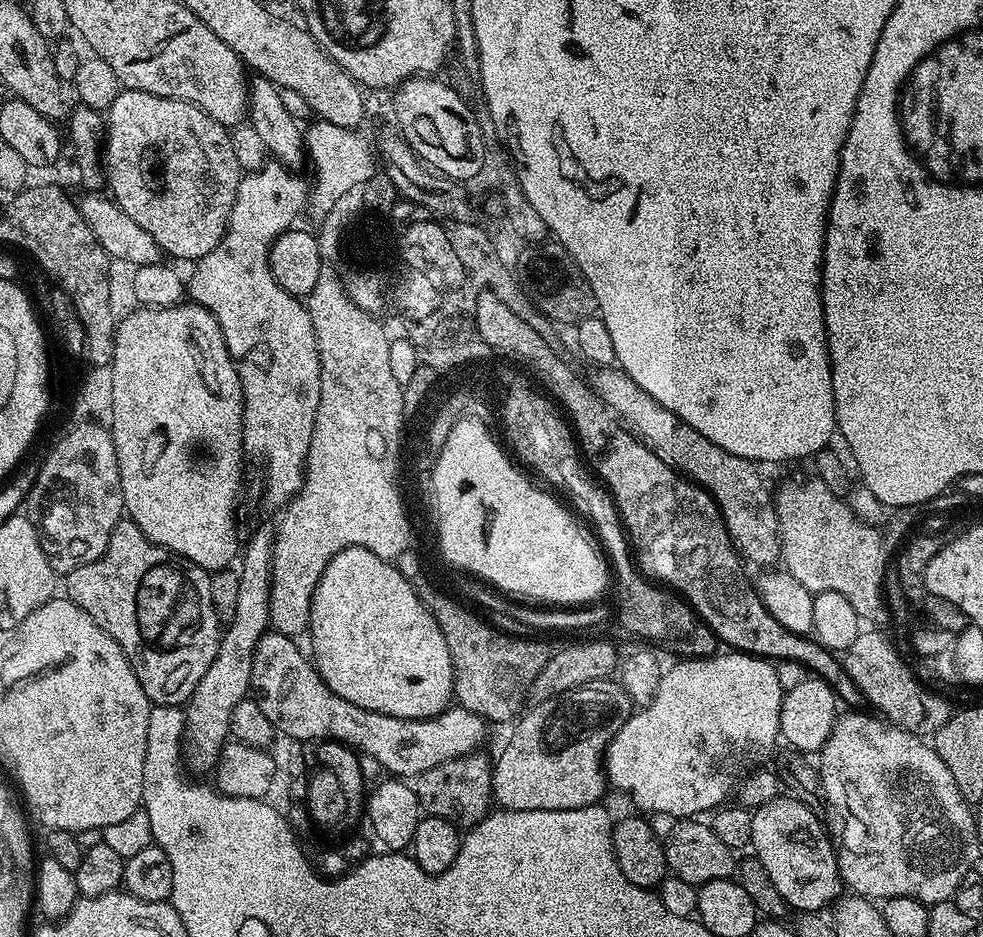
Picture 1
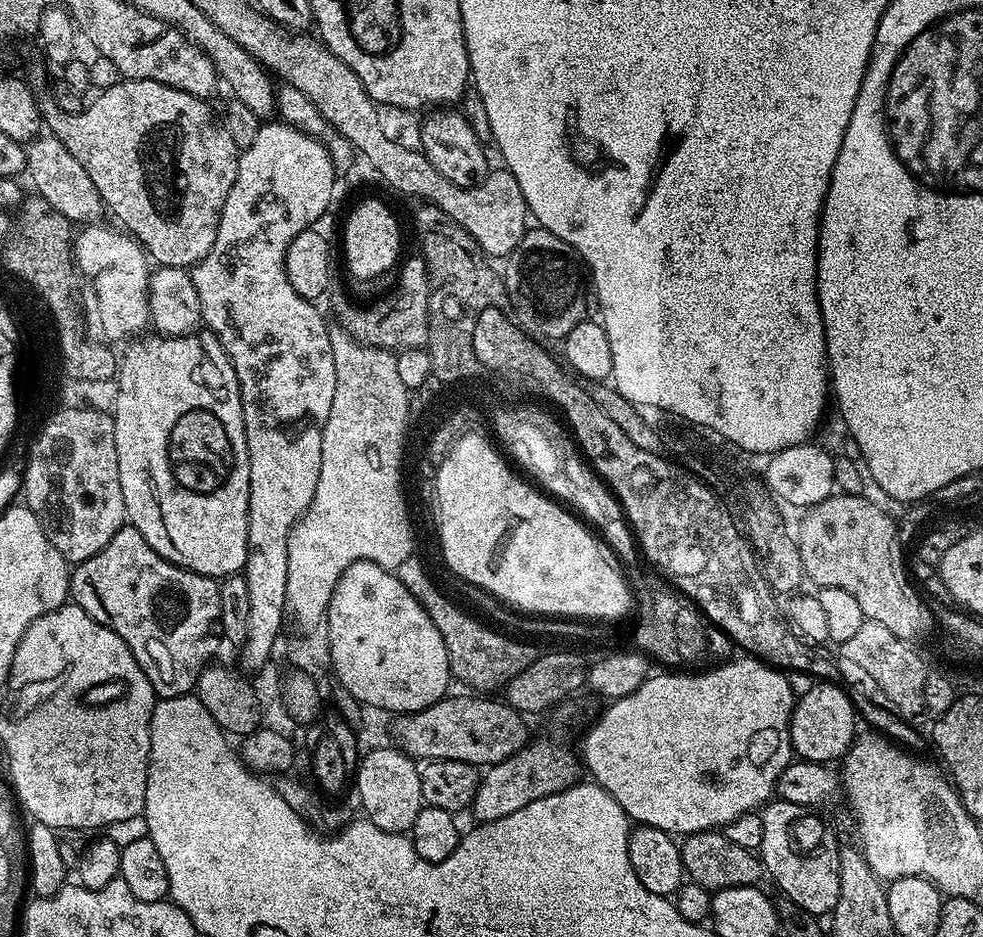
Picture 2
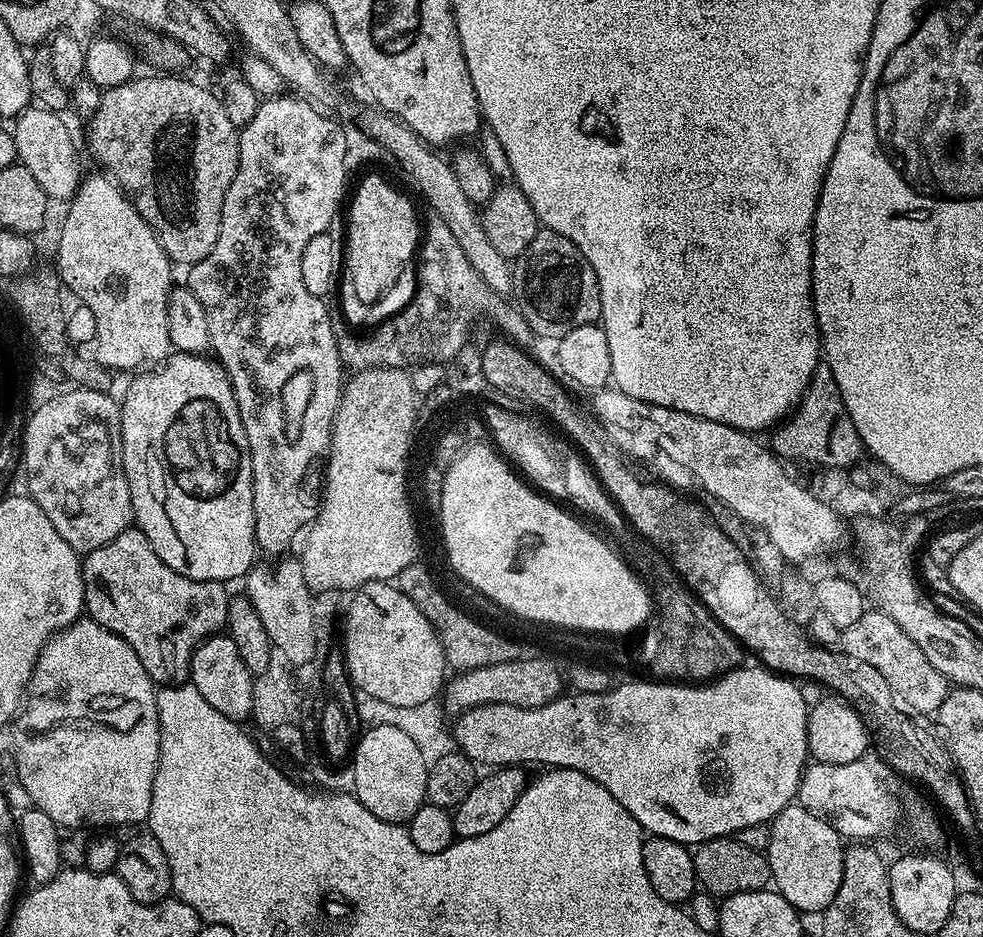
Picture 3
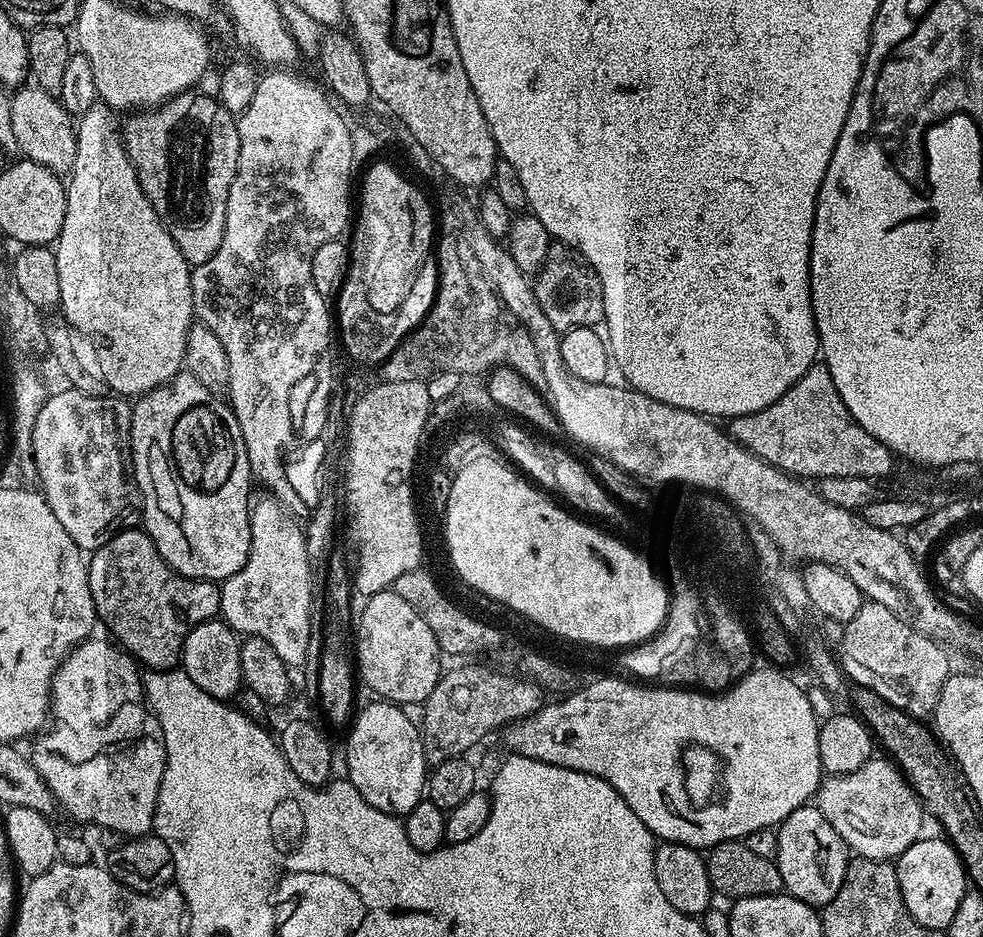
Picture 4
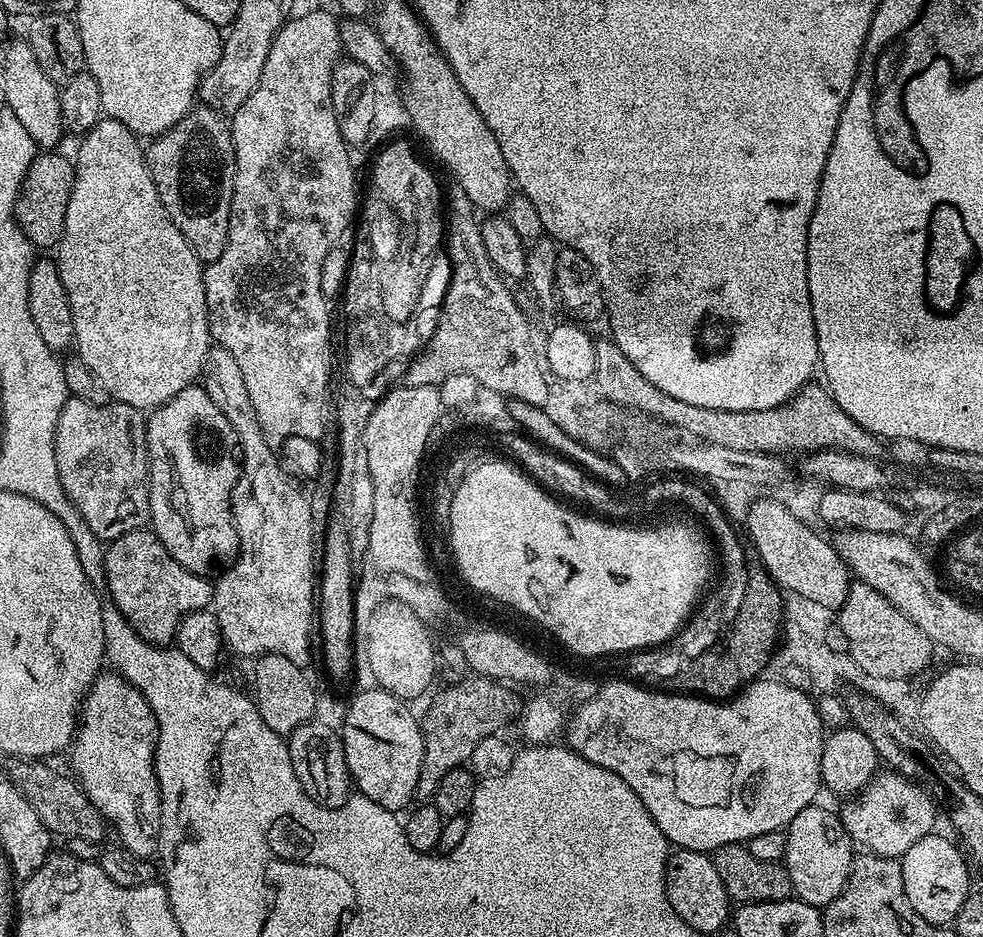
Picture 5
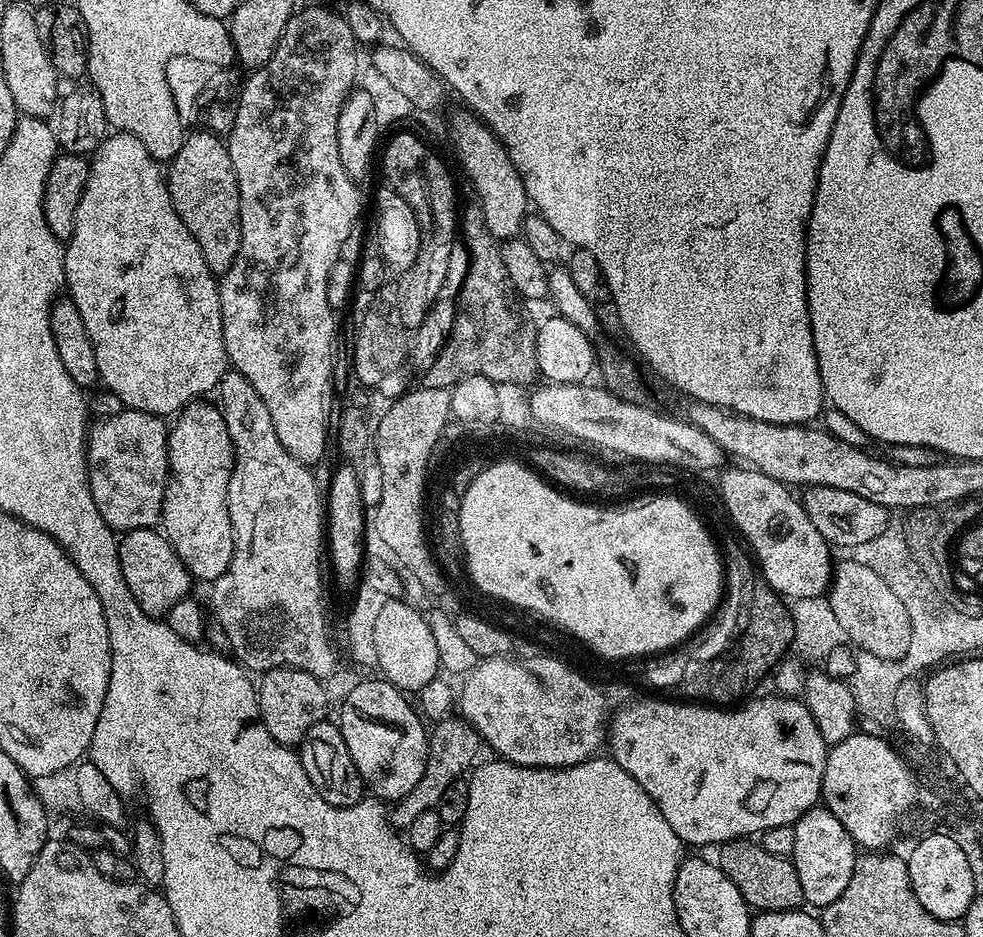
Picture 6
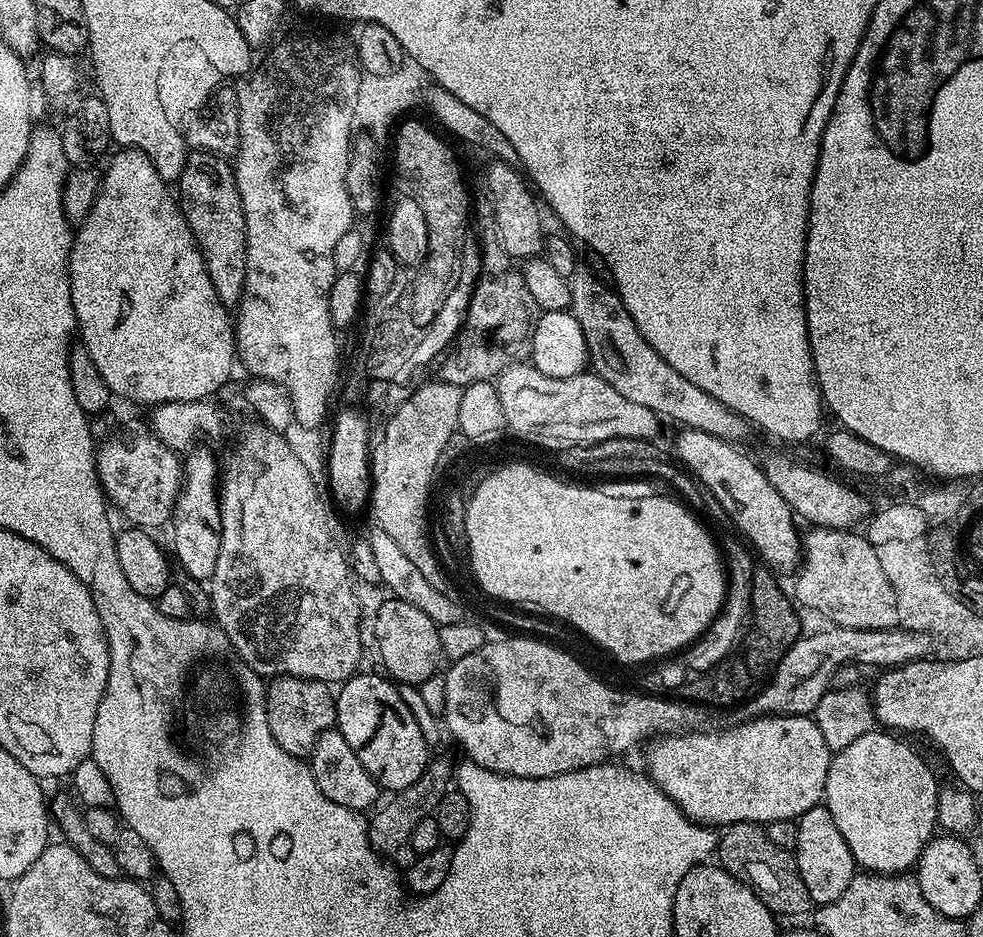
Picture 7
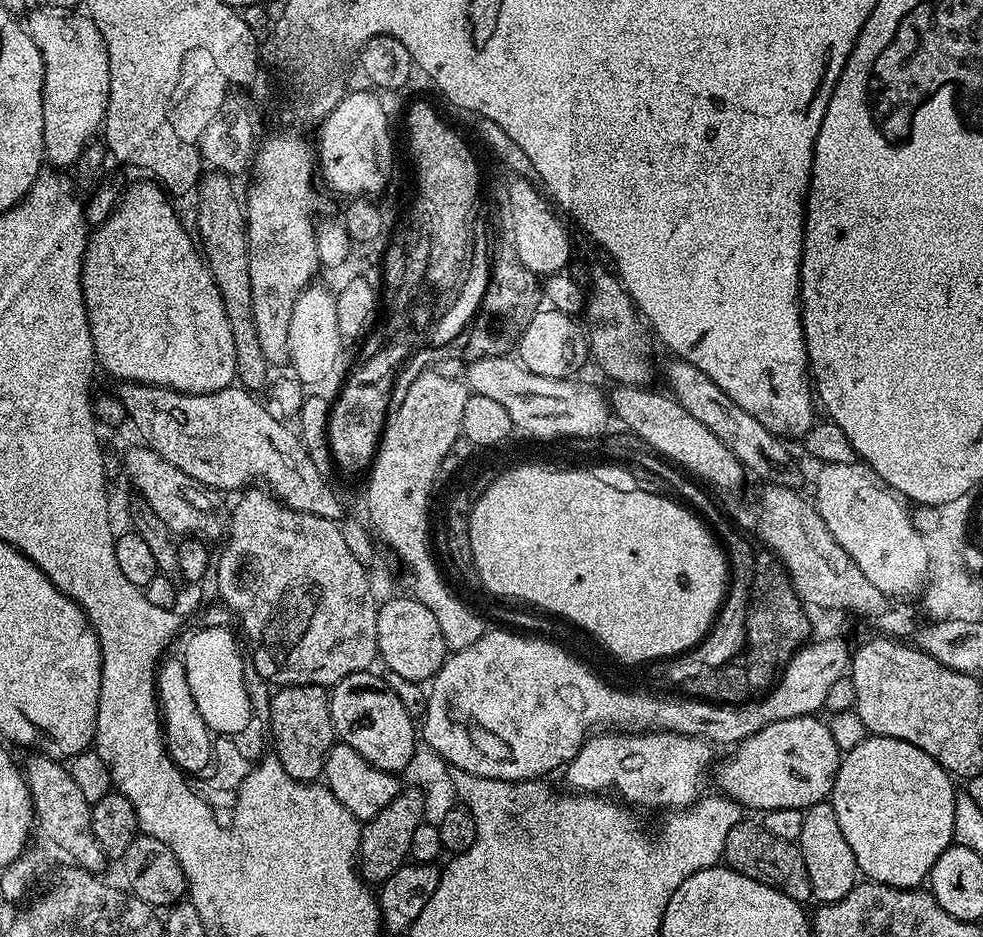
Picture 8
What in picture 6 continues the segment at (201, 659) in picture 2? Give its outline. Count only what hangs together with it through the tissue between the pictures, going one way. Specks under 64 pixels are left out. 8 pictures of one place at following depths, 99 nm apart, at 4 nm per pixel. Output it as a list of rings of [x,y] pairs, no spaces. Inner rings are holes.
[[[135,528],[123,533],[118,543],[122,578],[126,578],[126,586],[130,586],[134,602],[138,602],[146,614],[167,617],[170,606],[174,606],[174,602],[182,602],[191,593],[188,591],[194,585],[194,577],[189,574],[188,567],[182,558],[178,558],[163,531],[156,528]]]

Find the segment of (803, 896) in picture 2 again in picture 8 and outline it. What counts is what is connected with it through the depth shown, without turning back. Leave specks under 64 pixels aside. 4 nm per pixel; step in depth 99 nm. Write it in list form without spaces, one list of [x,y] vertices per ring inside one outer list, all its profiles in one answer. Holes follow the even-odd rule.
[[[830,802],[815,804],[803,809],[802,834],[798,841],[802,862],[806,862],[806,874],[810,874],[812,895],[820,904],[838,902],[858,882],[858,869],[854,850],[850,850],[850,842],[842,834],[842,826],[838,826],[838,814],[834,814],[834,806]]]

